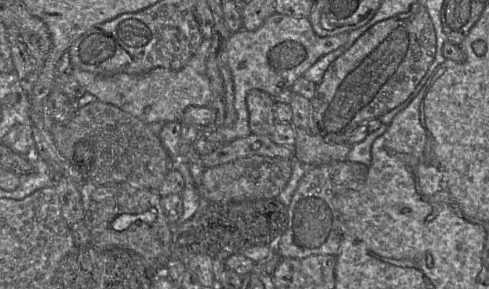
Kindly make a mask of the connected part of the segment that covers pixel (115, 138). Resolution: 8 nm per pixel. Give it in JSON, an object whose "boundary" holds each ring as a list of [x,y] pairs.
{"boundary":[[[45,100],[42,106],[42,117],[46,129],[52,134],[53,140],[60,153],[73,162],[75,145],[81,139],[89,140],[94,146],[95,158],[90,170],[90,188],[108,184],[127,183],[146,189],[158,191],[166,174],[172,167],[172,160],[162,145],[158,135],[154,134],[147,124],[119,108],[97,100],[84,107],[80,107],[73,118],[67,123],[55,123],[50,102]]]}

